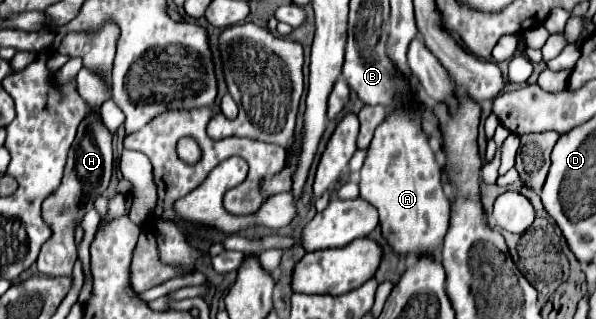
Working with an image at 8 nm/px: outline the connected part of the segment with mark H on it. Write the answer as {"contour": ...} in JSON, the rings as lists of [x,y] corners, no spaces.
{"contour":[[[94,115],[90,119],[84,119],[78,127],[78,135],[68,151],[66,167],[62,183],[56,191],[52,191],[44,203],[42,203],[42,217],[52,229],[50,239],[42,245],[40,257],[38,257],[38,271],[52,275],[52,277],[64,277],[72,275],[72,265],[76,261],[76,227],[80,225],[82,217],[94,209],[94,201],[104,195],[108,183],[112,177],[112,135],[104,125],[96,121]]]}

